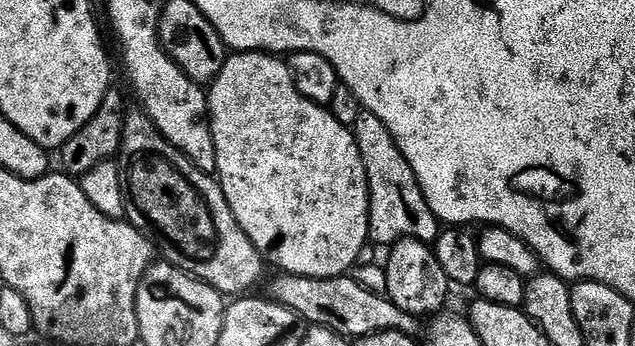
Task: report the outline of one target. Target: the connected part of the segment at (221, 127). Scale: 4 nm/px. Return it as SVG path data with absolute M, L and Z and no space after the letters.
M237 52L229 55L224 61L222 70L216 75L207 89L208 115L212 126L214 138L214 150L216 151L215 175L220 176L220 188L224 191L224 200L236 219L236 228L246 233L250 238L253 249L265 256L263 259L269 265L277 264L281 273L289 276L305 276L306 278L318 278L329 280L335 276L351 273L356 268L356 259L361 253L364 244L369 243L368 234L368 175L366 166L362 162L362 154L358 150L356 133L353 129L342 126L338 118L334 118L327 107L315 104L307 100L296 89L296 83L292 77L292 69L284 64L279 55L266 52Z

